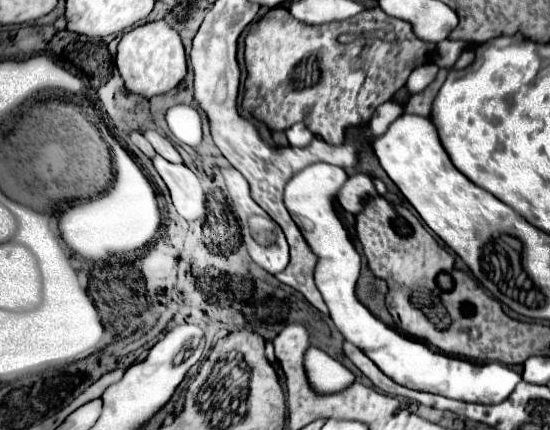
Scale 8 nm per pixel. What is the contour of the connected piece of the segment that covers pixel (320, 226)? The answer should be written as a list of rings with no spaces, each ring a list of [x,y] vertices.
[[[324,162],[310,164],[304,170],[296,172],[286,188],[284,188],[284,204],[300,228],[302,236],[318,256],[318,266],[316,266],[316,288],[320,290],[334,326],[340,330],[340,334],[358,346],[384,374],[388,374],[394,382],[422,390],[422,392],[432,392],[440,394],[446,398],[454,400],[464,400],[464,402],[476,402],[476,404],[500,404],[504,402],[516,384],[520,382],[520,374],[510,370],[508,366],[500,362],[490,362],[490,364],[476,364],[470,360],[462,358],[452,358],[440,352],[432,352],[426,344],[406,338],[398,334],[396,330],[388,328],[382,320],[374,318],[370,310],[366,310],[356,294],[356,280],[360,276],[360,254],[356,252],[356,246],[352,244],[344,224],[334,212],[334,194],[344,186],[348,174],[338,168],[330,166]]]

